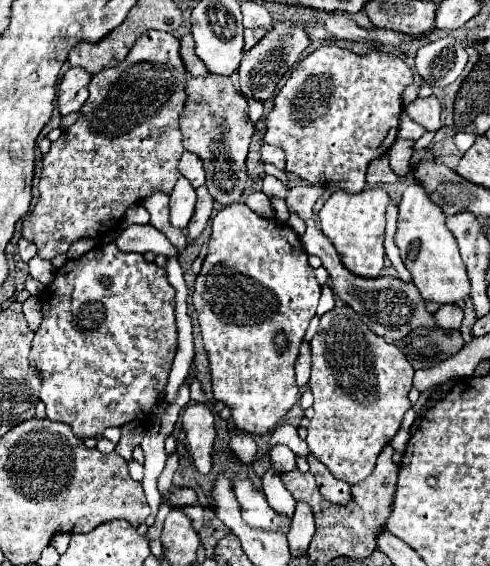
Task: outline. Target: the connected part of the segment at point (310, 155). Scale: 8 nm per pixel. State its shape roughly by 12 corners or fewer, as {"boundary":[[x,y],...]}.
{"boundary":[[318,48],[274,98],[286,172],[362,192],[412,70]]}

